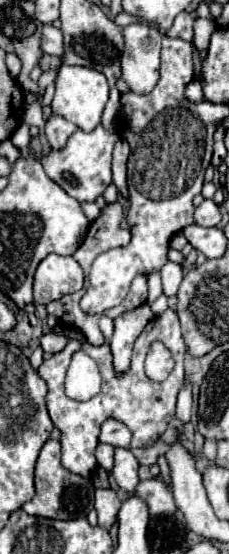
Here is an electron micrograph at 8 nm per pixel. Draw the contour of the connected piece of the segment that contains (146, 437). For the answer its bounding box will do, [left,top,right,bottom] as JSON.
[39,309,185,479]

